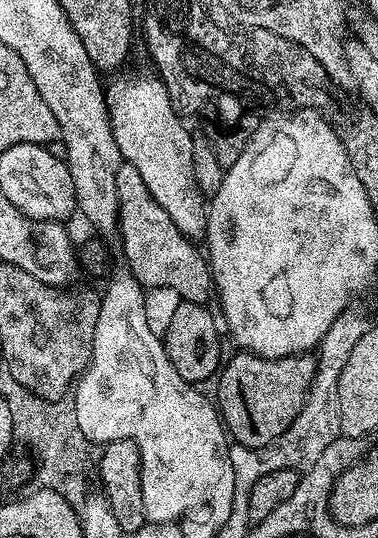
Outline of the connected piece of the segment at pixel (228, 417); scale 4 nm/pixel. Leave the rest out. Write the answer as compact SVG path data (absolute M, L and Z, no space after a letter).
M240 351L221 368L216 407L227 434L235 444L259 449L272 443L300 415L316 375L317 360L305 353L291 357L258 357Z

